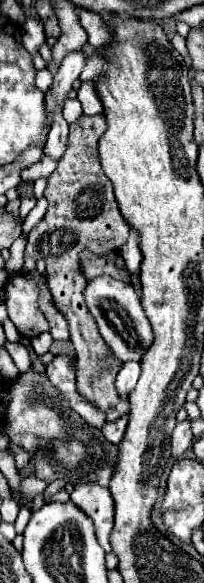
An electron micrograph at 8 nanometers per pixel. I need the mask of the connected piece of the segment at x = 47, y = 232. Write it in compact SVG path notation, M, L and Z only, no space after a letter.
M103 114L81 116L69 130L67 152L59 160L55 172L49 176L45 198L49 202L45 218L29 232L27 254L33 258L43 258L47 262L47 280L51 294L55 298L57 310L65 316L69 324L71 344L77 352L77 390L81 398L105 412L107 422L117 420L129 412L129 402L119 398L113 382L121 368L121 362L111 354L105 340L99 336L97 324L89 318L83 300L85 276L81 274L81 250L93 250L93 254L107 254L109 250L119 250L127 242L129 226L121 218L113 186L99 164L97 142L107 130Z

